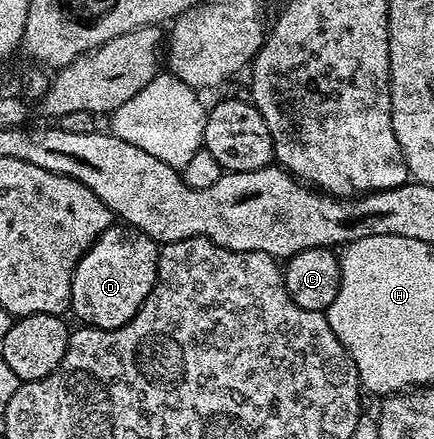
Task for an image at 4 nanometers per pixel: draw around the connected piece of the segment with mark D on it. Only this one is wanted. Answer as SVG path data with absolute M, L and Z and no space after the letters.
M112 226L98 236L80 262L74 268L72 290L70 291L70 308L79 316L83 325L91 328L119 328L124 326L140 310L140 306L154 289L158 277L159 245L143 232L137 232L129 226Z

